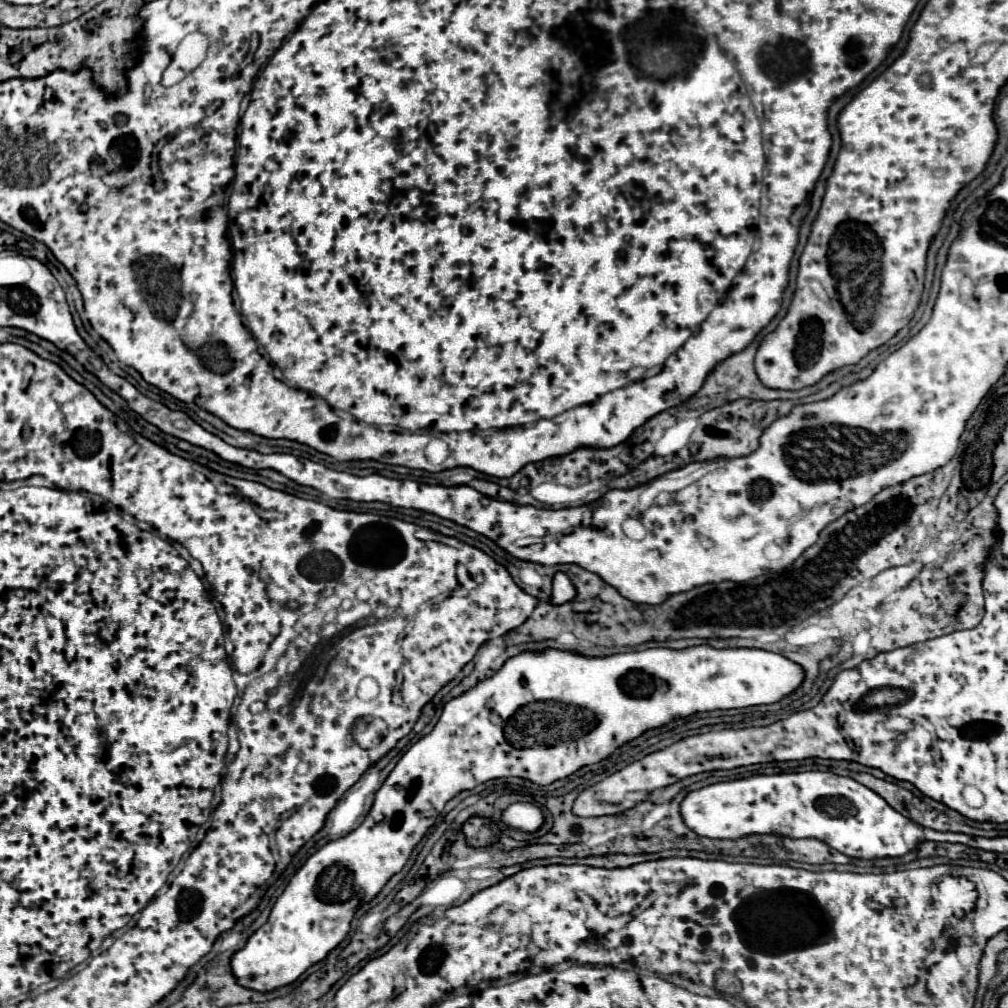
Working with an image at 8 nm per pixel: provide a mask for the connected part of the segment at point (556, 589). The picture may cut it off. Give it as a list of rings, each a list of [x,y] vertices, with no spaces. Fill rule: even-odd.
[[[561,571],[555,573],[555,585],[553,585],[553,603],[567,603],[575,597],[575,587],[569,581],[569,577]]]

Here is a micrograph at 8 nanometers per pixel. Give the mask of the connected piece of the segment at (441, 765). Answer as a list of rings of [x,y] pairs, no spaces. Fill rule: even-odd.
[[[697,645],[697,647],[687,647],[687,649],[681,649],[681,651],[675,651],[675,649],[643,649],[643,651],[631,651],[631,653],[617,653],[617,655],[611,655],[611,657],[583,657],[583,655],[577,655],[577,653],[567,653],[567,651],[557,651],[557,649],[547,649],[543,653],[519,653],[517,657],[511,657],[503,667],[501,671],[497,671],[493,677],[477,683],[475,687],[471,687],[469,691],[465,691],[463,695],[451,699],[445,707],[443,707],[443,713],[437,721],[437,725],[433,727],[433,731],[425,737],[421,737],[401,759],[399,763],[395,765],[395,769],[389,773],[389,777],[385,779],[385,783],[381,785],[381,789],[375,793],[375,801],[373,801],[373,807],[371,811],[367,813],[367,817],[363,819],[363,823],[351,831],[349,835],[341,837],[341,839],[335,839],[335,841],[329,841],[325,847],[321,847],[317,853],[313,853],[305,865],[291,877],[289,885],[285,887],[283,895],[275,901],[273,909],[271,909],[271,915],[267,919],[265,925],[261,925],[245,943],[243,949],[239,949],[233,957],[231,957],[231,971],[233,971],[233,977],[237,979],[237,983],[245,989],[253,989],[253,991],[259,991],[259,993],[269,993],[269,991],[275,991],[279,987],[285,987],[293,981],[299,979],[299,975],[303,971],[307,971],[311,965],[323,961],[327,957],[327,953],[331,949],[335,949],[349,933],[349,925],[351,925],[351,919],[355,915],[353,911],[353,881],[355,881],[355,891],[357,891],[357,901],[359,903],[369,903],[371,899],[377,897],[377,893],[385,887],[385,883],[403,869],[403,865],[407,863],[411,851],[415,849],[415,845],[423,839],[425,831],[437,821],[439,813],[443,811],[445,803],[449,799],[453,799],[457,793],[465,791],[465,789],[473,789],[489,779],[497,779],[497,777],[523,777],[523,779],[529,779],[537,785],[549,785],[553,781],[559,781],[559,779],[565,779],[569,775],[573,775],[575,771],[579,771],[581,767],[585,765],[593,765],[597,761],[603,761],[607,759],[615,749],[619,749],[621,745],[637,739],[641,733],[645,733],[647,729],[657,729],[661,725],[667,725],[669,721],[673,719],[681,719],[681,717],[689,717],[693,713],[703,713],[703,711],[715,711],[715,709],[741,709],[741,707],[749,707],[749,705],[769,705],[769,703],[777,703],[781,701],[783,697],[791,695],[793,691],[799,689],[799,685],[803,683],[805,679],[805,671],[801,665],[793,663],[791,659],[779,655],[779,653],[773,653],[773,651],[763,651],[763,649],[756,648],[723,648],[723,649],[713,649],[709,645]]]

